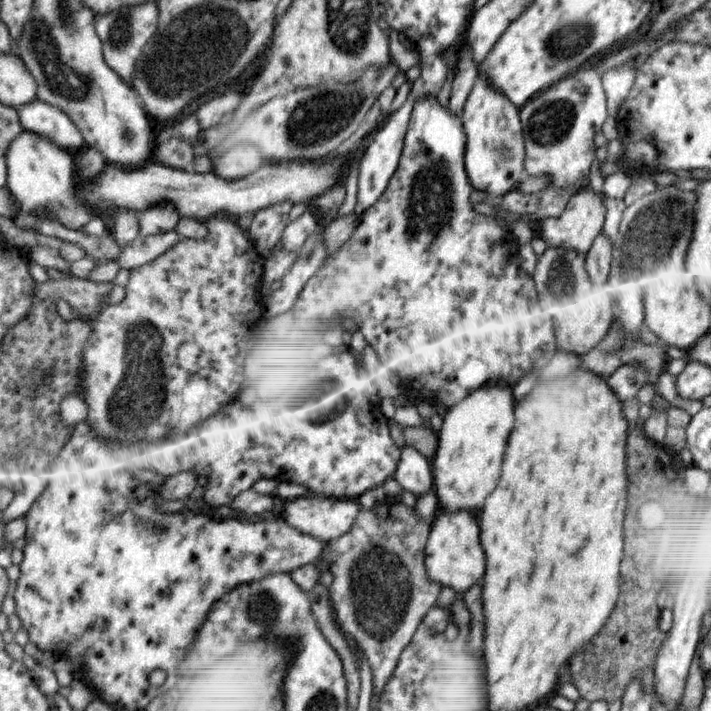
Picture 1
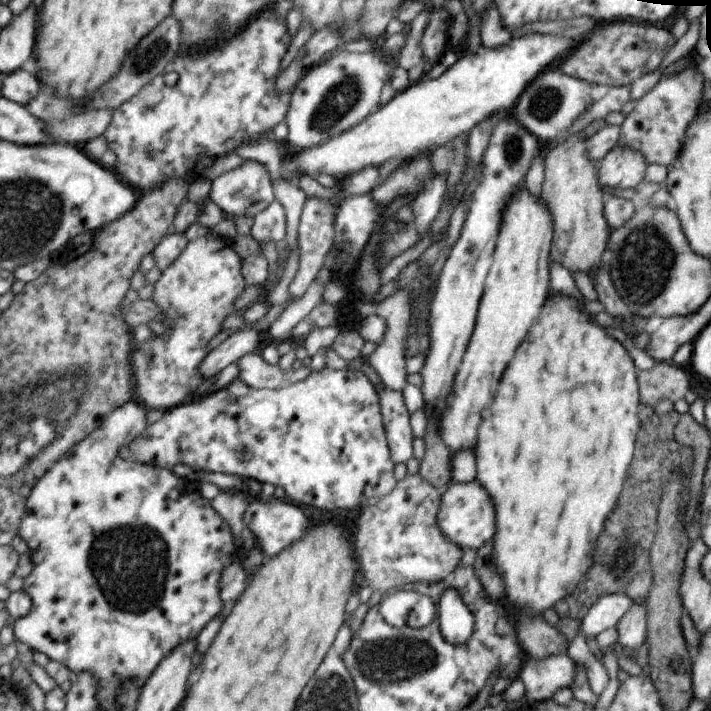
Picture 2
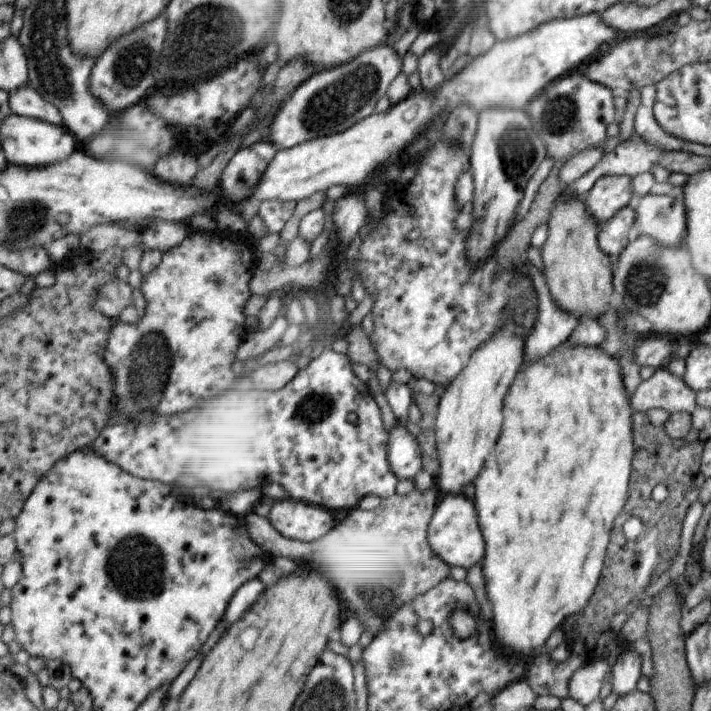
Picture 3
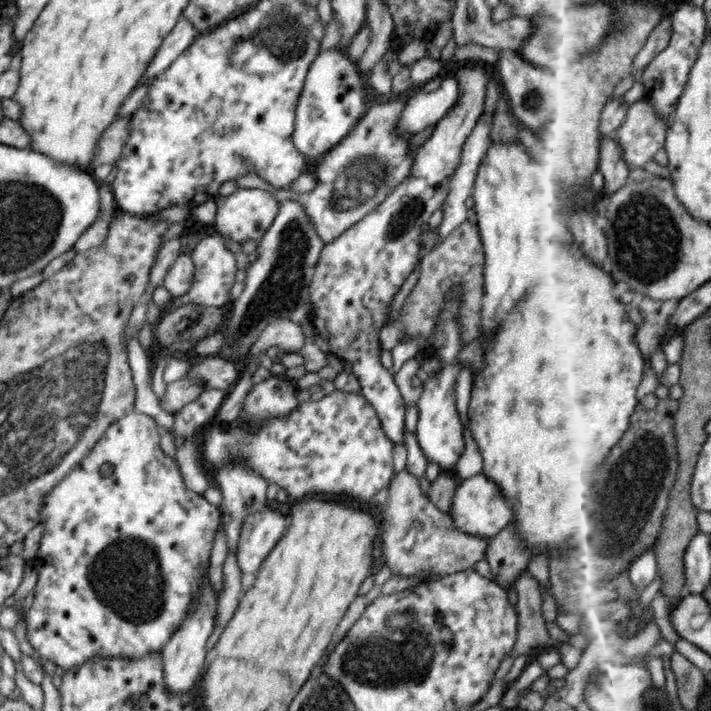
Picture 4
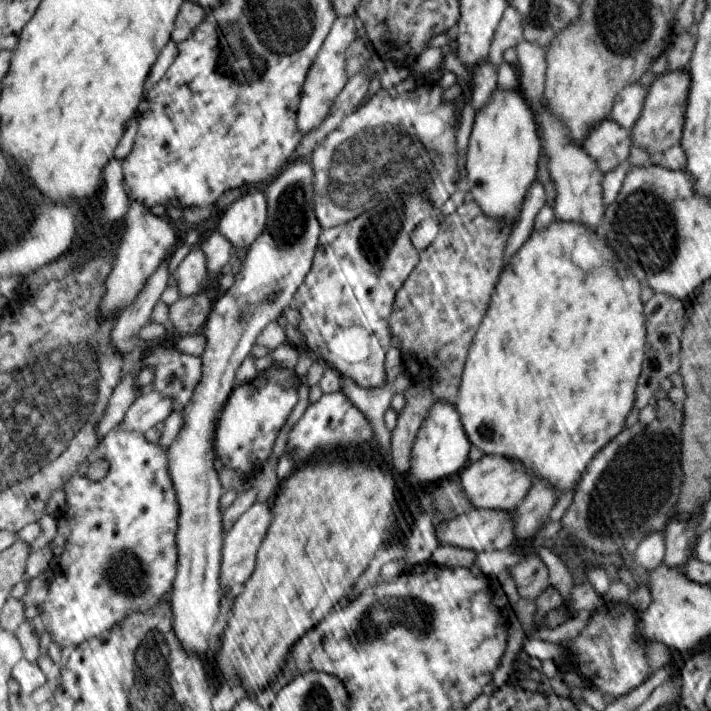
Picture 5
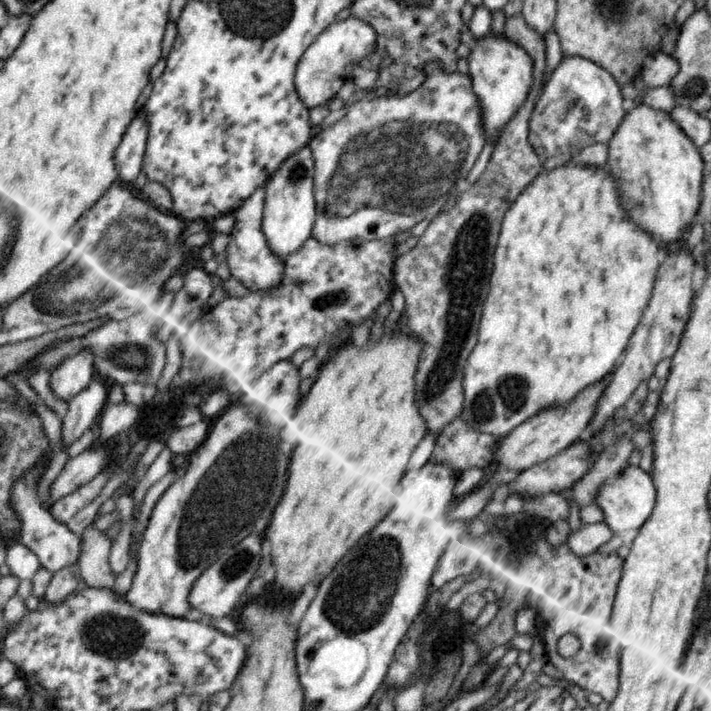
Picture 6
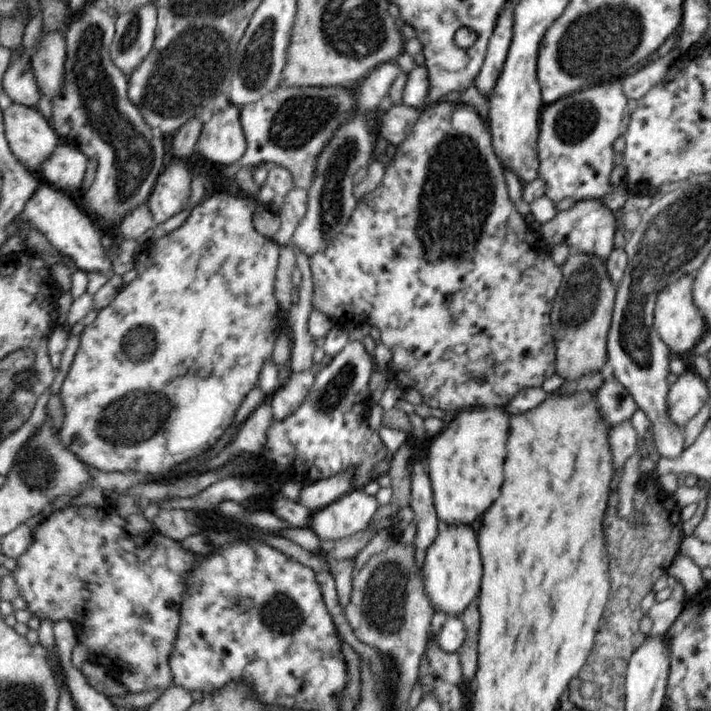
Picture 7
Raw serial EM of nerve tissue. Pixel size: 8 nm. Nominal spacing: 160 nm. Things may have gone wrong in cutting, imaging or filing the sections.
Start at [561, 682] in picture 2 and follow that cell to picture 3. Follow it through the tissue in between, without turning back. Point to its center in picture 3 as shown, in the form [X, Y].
[585, 686]

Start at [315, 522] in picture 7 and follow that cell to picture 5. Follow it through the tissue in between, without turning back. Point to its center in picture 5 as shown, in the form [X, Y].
[250, 532]

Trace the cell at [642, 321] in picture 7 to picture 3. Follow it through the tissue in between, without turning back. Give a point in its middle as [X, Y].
[665, 219]

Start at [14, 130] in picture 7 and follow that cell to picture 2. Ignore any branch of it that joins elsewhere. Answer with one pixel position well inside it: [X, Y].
[18, 43]

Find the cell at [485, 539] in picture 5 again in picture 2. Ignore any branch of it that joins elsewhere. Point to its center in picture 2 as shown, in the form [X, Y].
[397, 542]

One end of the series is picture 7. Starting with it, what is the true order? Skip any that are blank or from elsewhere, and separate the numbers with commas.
7, 1, 3, 2, 4, 5, 6

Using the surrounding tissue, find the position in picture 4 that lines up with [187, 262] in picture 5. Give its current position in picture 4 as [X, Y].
[188, 270]

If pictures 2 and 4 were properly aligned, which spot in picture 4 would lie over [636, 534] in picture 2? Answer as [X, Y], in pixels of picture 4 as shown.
[635, 526]

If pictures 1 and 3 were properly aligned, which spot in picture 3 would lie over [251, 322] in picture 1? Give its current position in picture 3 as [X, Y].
[257, 312]

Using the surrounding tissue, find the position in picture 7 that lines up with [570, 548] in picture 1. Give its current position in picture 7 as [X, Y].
[564, 549]

